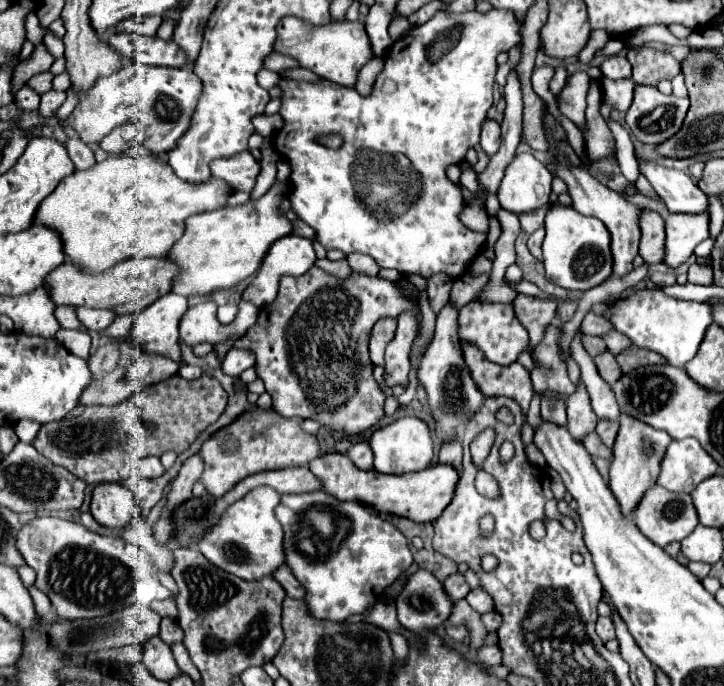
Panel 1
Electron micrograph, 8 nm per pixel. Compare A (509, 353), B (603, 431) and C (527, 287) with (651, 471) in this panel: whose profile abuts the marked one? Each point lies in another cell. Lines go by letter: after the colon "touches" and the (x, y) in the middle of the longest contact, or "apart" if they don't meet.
A: apart
B: touches (616, 433)
C: apart

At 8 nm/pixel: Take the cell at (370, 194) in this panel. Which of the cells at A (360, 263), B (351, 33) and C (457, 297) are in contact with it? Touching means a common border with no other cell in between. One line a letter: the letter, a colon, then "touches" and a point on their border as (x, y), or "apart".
A: touches (366, 254)
B: touches (335, 82)
C: touches (461, 276)

